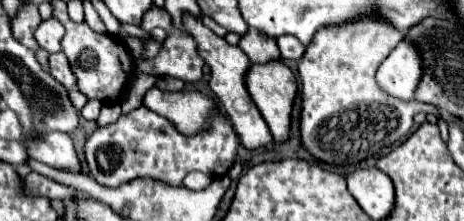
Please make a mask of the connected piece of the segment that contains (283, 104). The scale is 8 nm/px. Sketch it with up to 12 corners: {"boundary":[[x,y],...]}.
{"boundary":[[283,62],[253,64],[247,90],[275,142],[289,140],[297,80]]}

